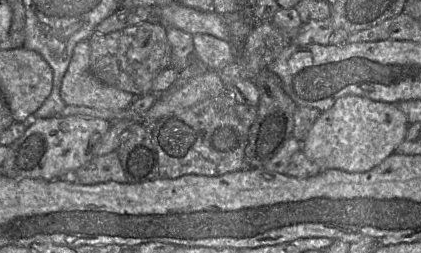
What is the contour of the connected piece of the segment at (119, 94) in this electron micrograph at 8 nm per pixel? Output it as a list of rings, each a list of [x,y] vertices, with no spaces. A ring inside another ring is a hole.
[[[88,40],[74,48],[69,67],[62,80],[60,95],[66,105],[96,109],[124,110],[136,95],[109,86],[97,79],[90,70],[91,47]]]

